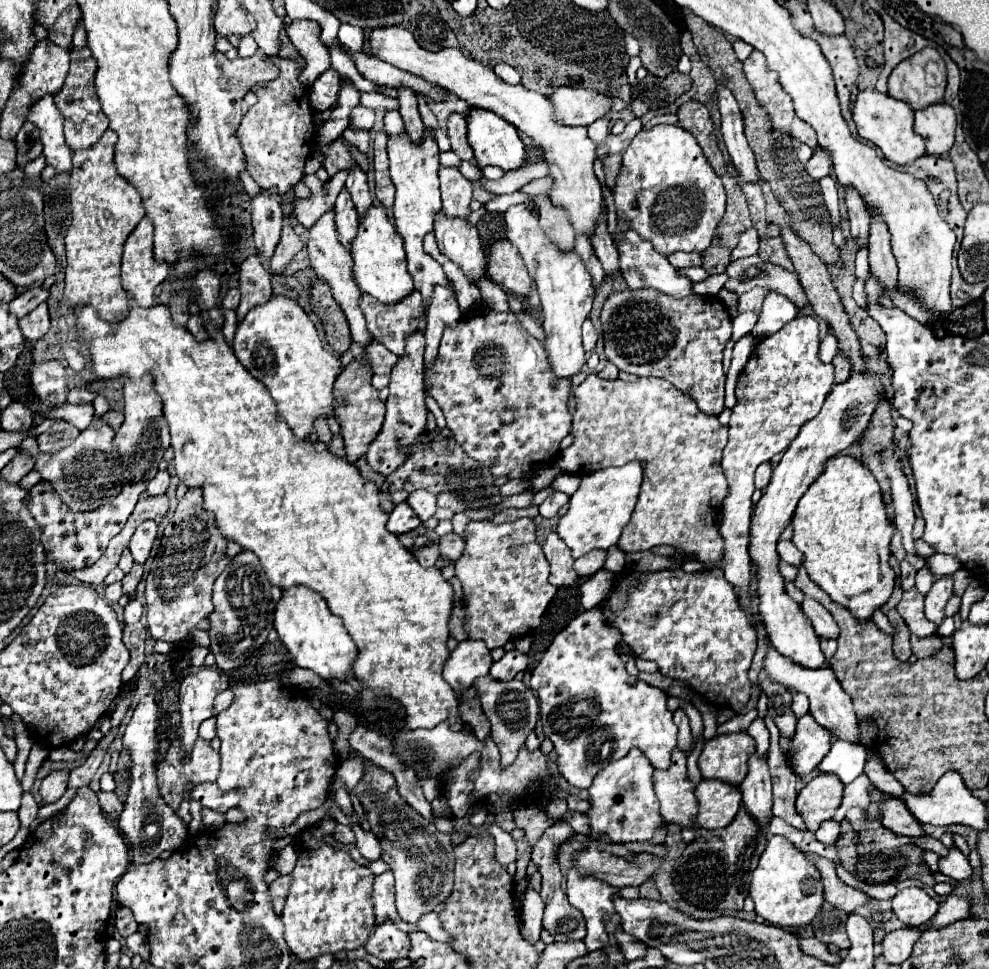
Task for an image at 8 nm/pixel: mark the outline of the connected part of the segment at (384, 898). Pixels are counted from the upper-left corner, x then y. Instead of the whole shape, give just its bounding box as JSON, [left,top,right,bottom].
[372,872,420,934]

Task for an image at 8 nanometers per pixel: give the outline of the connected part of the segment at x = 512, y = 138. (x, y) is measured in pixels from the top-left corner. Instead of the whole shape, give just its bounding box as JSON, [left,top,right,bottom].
[466,108,524,172]

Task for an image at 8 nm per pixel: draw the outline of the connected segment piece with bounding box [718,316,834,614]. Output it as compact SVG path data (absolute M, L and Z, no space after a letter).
M800 316L788 322L780 332L772 334L770 338L764 340L766 346L770 348L756 348L744 368L744 372L738 376L738 386L736 386L736 396L738 404L732 410L730 418L730 440L728 446L724 448L724 458L722 458L722 470L728 480L728 494L722 504L722 524L718 528L720 536L724 538L724 574L730 584L736 586L738 598L742 608L750 614L750 556L748 556L748 544L750 544L750 518L752 518L752 492L754 492L754 470L762 464L768 462L774 454L784 452L790 442L796 438L796 432L812 420L820 412L820 406L824 404L824 398L828 396L832 382L834 382L834 366L832 364L822 364L818 358L818 322L816 318L810 316Z

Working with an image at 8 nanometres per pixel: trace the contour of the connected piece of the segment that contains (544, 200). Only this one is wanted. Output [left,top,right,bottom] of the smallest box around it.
[536,194,574,250]

